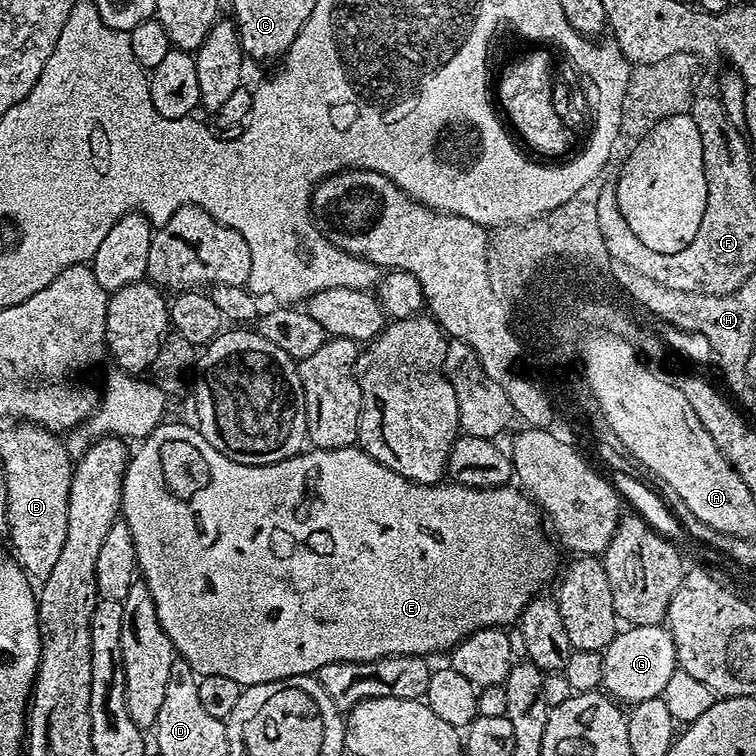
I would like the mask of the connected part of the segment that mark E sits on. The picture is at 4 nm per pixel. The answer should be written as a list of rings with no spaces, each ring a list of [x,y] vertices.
[[[161,422],[147,437],[139,441],[140,449],[131,453],[128,461],[128,469],[124,471],[124,499],[122,501],[122,520],[128,525],[132,541],[136,547],[136,562],[142,579],[151,590],[154,604],[158,610],[158,618],[166,630],[166,634],[172,639],[172,646],[183,660],[189,664],[193,672],[201,677],[221,676],[230,678],[238,682],[241,686],[250,684],[261,684],[262,682],[274,682],[275,680],[285,680],[291,676],[310,676],[319,673],[322,666],[330,666],[330,662],[370,662],[380,660],[384,656],[423,656],[431,657],[431,652],[444,652],[456,647],[464,637],[472,632],[477,632],[480,628],[495,628],[497,626],[515,625],[523,614],[524,608],[531,602],[533,596],[541,591],[543,584],[548,584],[557,575],[556,572],[556,548],[557,545],[550,539],[545,525],[542,523],[542,513],[535,503],[519,487],[505,486],[502,488],[468,488],[465,484],[455,482],[441,482],[438,484],[419,484],[413,480],[402,478],[394,474],[382,462],[370,458],[363,448],[353,446],[350,448],[312,448],[298,453],[296,456],[286,458],[282,462],[273,464],[243,464],[237,460],[231,460],[229,456],[224,456],[201,434],[199,427],[188,424],[168,424]]]

